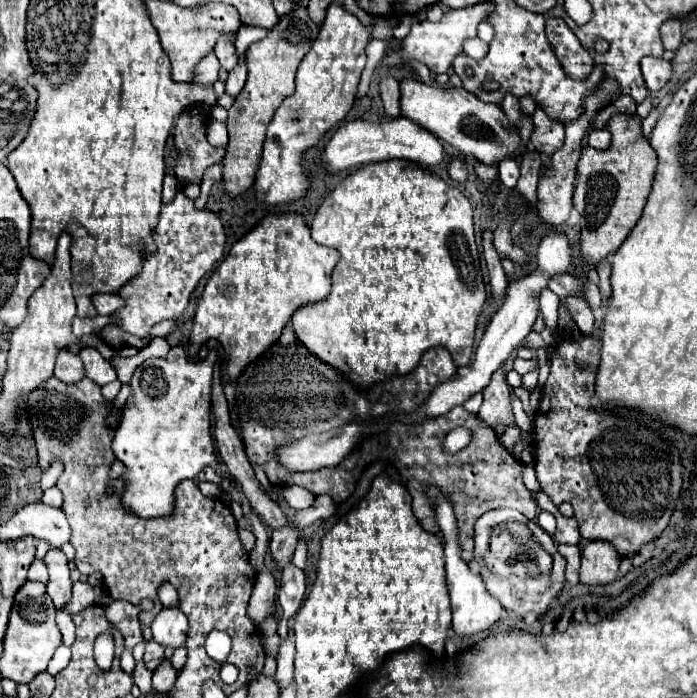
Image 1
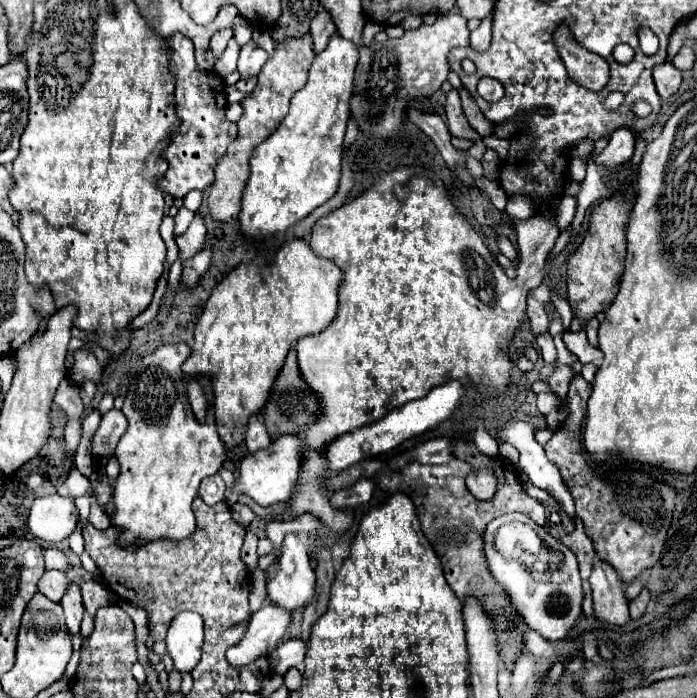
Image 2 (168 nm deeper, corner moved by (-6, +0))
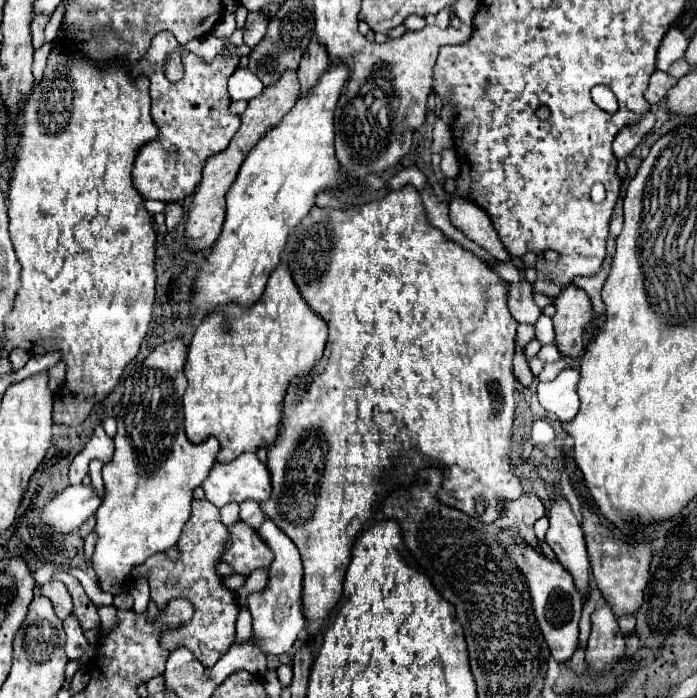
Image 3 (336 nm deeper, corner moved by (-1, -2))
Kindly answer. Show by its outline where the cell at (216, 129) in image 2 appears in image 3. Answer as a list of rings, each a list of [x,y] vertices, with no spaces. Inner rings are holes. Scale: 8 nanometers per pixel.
[[[163,31],[159,33],[149,51],[143,55],[143,59],[139,59],[133,67],[131,67],[131,73],[133,75],[147,75],[149,81],[151,81],[151,115],[153,115],[153,121],[155,125],[159,127],[159,137],[151,143],[147,143],[143,147],[143,151],[139,151],[137,159],[135,159],[135,167],[133,167],[133,183],[135,183],[135,189],[143,195],[143,199],[157,199],[157,201],[163,201],[163,203],[177,203],[177,201],[183,201],[187,199],[189,195],[195,193],[197,185],[201,183],[201,169],[205,165],[205,161],[215,155],[215,153],[221,153],[223,149],[227,149],[233,133],[239,129],[241,121],[237,115],[231,115],[229,113],[229,95],[227,95],[227,79],[233,75],[233,71],[237,69],[237,63],[239,63],[239,57],[235,55],[225,55],[223,51],[213,59],[213,63],[203,63],[197,55],[193,53],[187,53],[175,39],[175,35],[171,31]],[[177,49],[177,53],[181,53],[181,61],[183,61],[183,79],[173,83],[165,77],[165,71],[163,71],[163,65],[165,65],[165,59],[169,57],[169,53],[173,53]]]

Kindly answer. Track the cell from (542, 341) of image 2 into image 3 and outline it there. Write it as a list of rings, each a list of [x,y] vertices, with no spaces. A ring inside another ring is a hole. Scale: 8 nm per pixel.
[[[541,315],[541,319],[535,323],[535,333],[541,345],[549,345],[555,341],[555,331],[553,331],[553,321],[551,317]]]

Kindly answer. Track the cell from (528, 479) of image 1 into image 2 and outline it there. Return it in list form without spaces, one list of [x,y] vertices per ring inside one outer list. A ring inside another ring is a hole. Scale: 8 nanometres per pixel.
[[[576,516],[574,522],[575,530],[570,534],[563,535],[561,541],[576,553],[580,576],[585,580],[591,575],[592,565],[596,561],[596,553],[592,540],[585,533],[582,520]]]

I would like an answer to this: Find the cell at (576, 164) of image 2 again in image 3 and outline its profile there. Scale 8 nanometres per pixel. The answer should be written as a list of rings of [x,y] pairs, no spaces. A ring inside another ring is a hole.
[[[647,113],[637,125],[633,127],[625,127],[623,131],[617,133],[615,141],[613,141],[613,153],[617,159],[625,159],[641,141],[641,137],[653,129],[653,123],[655,123],[655,115],[653,113]]]

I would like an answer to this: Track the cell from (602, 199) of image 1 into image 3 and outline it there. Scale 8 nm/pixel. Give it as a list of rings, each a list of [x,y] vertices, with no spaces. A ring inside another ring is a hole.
[[[569,283],[567,287],[561,289],[561,295],[555,299],[555,309],[557,313],[553,317],[553,325],[555,325],[555,343],[559,351],[569,357],[579,357],[583,353],[585,325],[589,325],[593,319],[593,303],[583,289],[579,289],[575,283]]]

